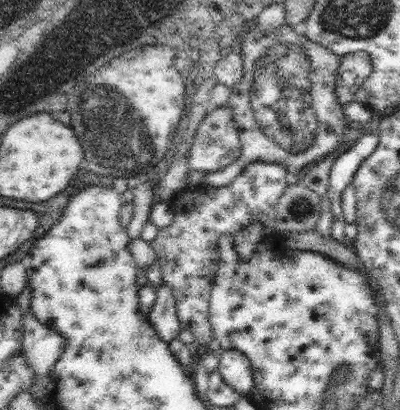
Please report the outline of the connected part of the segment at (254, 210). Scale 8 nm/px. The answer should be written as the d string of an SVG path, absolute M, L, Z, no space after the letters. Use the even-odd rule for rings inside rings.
M251 161L230 185L219 188L202 186L201 191L189 197L183 207L179 208L179 204L177 204L177 210L181 210L181 212L175 212L171 226L160 228L157 236L151 241L157 255L155 262L161 265L162 282L169 286L175 298L176 314L180 320L180 326L182 329L189 330L195 337L196 354L209 350L208 347L211 342L212 329L208 321L209 302L217 276L217 267L219 267L218 242L220 238L225 235L234 236L250 222L260 222L265 227L273 226L279 197L288 187L287 173L287 165Z

